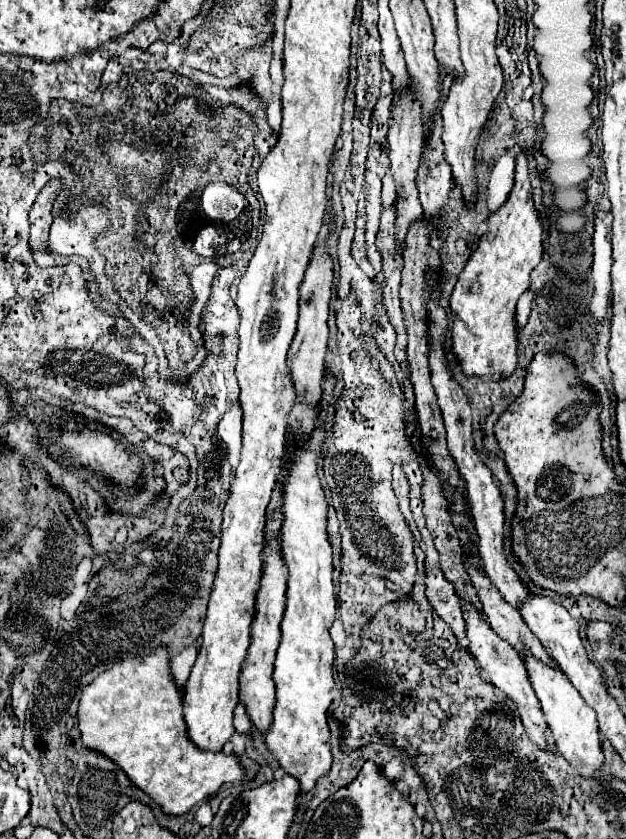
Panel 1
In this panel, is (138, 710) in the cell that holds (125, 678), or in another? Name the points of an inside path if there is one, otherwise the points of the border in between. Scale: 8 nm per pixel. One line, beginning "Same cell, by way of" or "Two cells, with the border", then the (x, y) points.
Same cell, by way of (144, 706)

